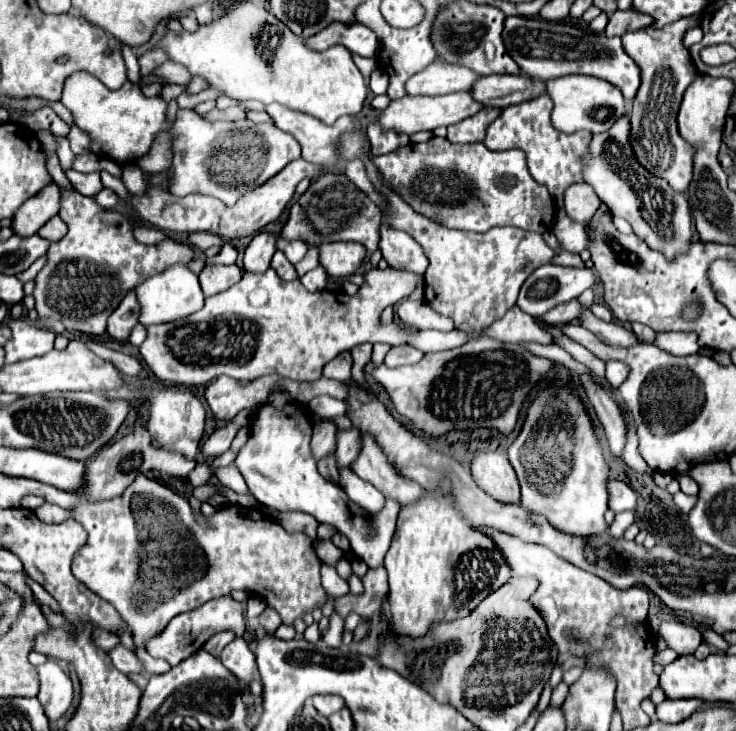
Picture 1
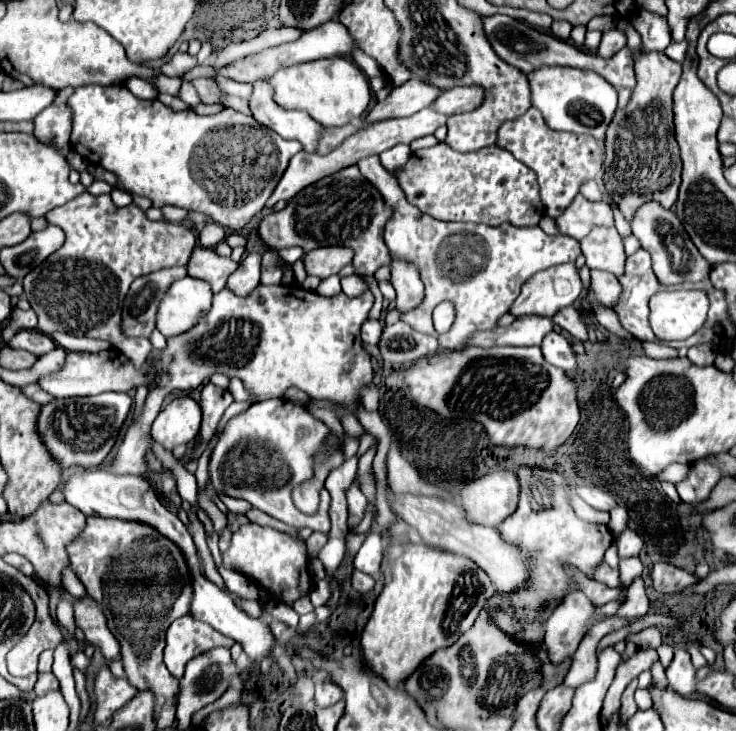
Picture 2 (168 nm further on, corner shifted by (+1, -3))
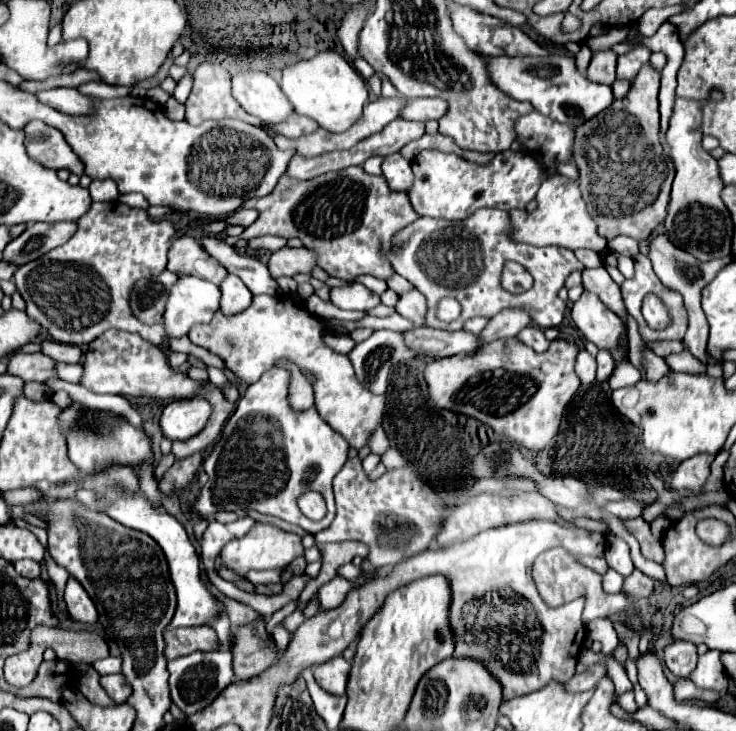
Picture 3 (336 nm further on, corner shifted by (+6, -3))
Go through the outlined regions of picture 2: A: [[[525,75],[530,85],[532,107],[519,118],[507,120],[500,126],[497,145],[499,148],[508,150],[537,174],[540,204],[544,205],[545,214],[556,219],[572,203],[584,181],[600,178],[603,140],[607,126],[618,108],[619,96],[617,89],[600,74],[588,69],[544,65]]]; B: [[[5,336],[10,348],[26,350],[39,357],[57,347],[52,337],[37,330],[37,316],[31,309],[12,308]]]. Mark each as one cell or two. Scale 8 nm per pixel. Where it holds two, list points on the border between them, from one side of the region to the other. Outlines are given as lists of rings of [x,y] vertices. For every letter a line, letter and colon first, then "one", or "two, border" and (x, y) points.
A: two, border (532, 107), (541, 114), (543, 120), (553, 129), (565, 132), (588, 133), (602, 143)
B: two, border (36, 329), (19, 329), (8, 338)

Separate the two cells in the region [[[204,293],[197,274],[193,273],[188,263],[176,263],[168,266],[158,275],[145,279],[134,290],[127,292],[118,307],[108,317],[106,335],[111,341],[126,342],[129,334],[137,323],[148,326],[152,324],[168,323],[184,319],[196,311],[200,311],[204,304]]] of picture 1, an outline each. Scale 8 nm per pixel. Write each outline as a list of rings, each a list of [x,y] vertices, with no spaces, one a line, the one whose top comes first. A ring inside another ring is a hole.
[[[176,263],[166,267],[160,274],[153,275],[138,284],[134,291],[139,306],[139,323],[144,326],[184,319],[185,316],[200,311],[206,299],[199,278],[191,271],[188,263]]]
[[[131,290],[108,317],[106,335],[111,341],[126,342],[133,327],[139,322],[139,306],[136,292]]]

